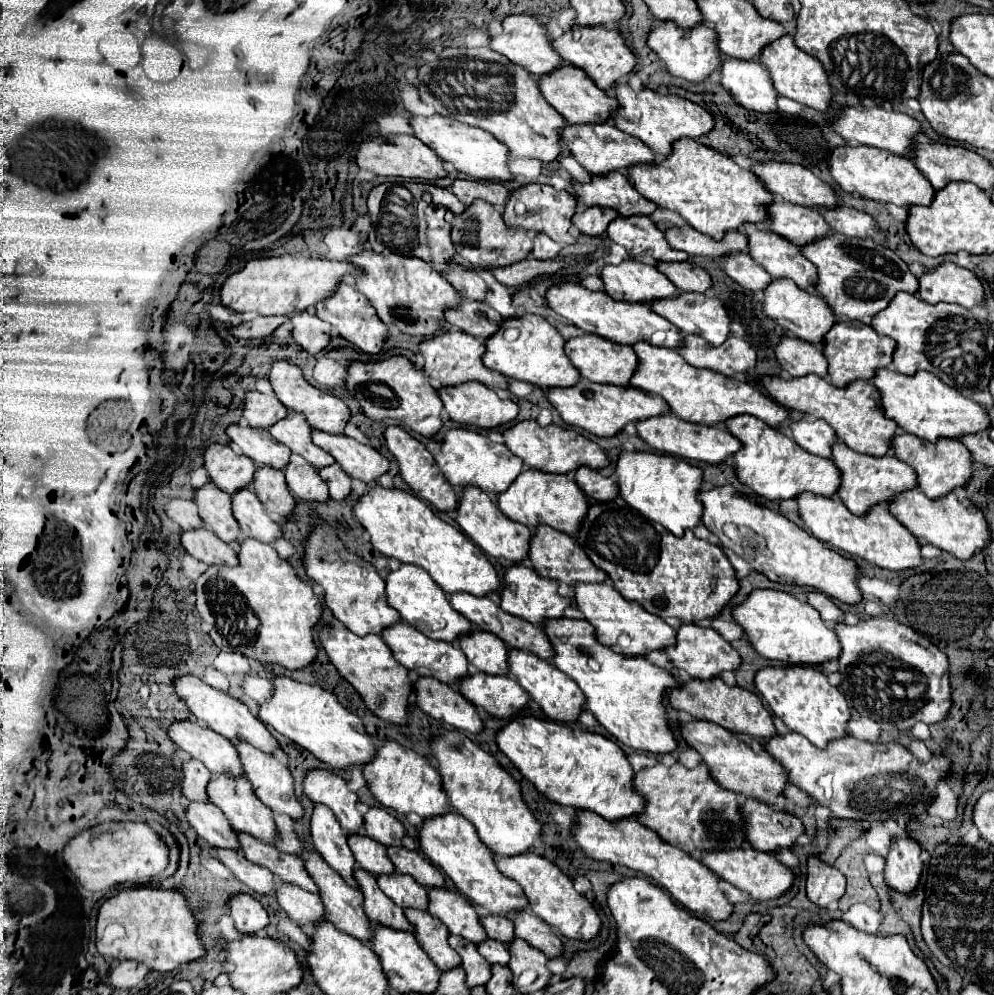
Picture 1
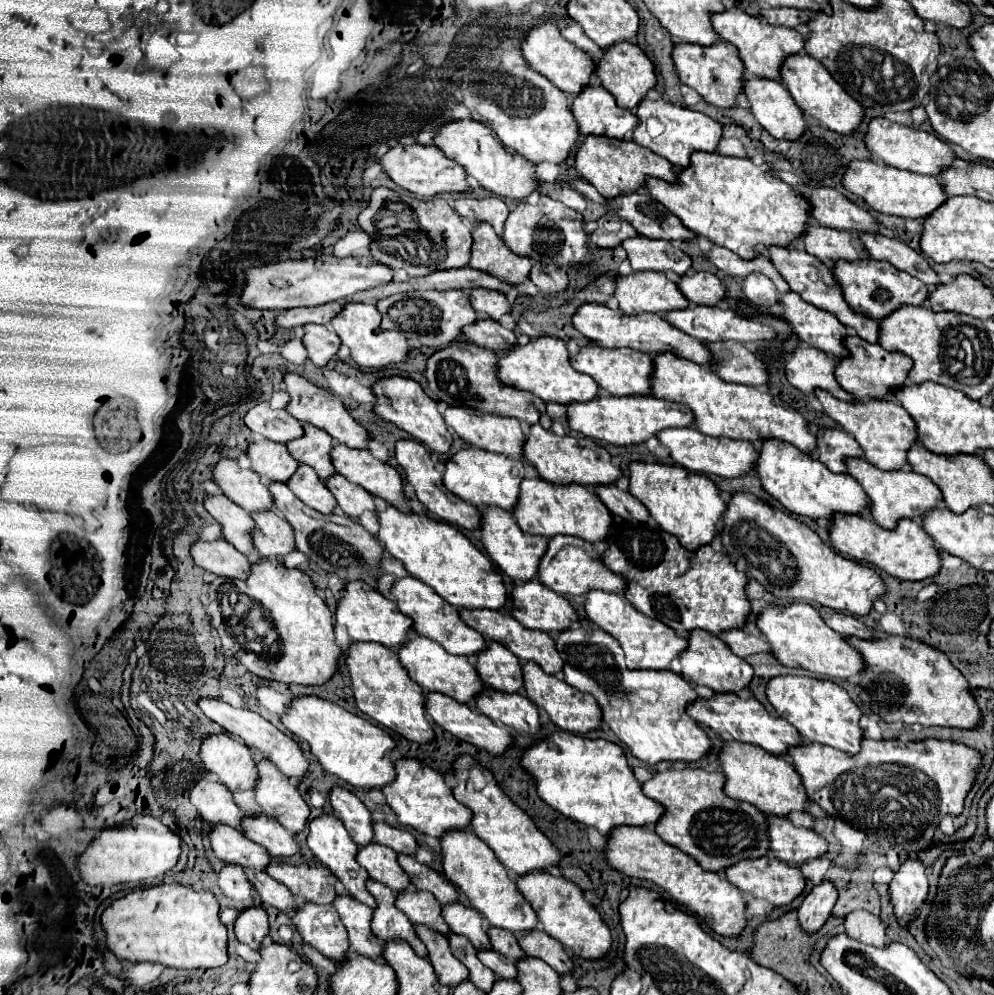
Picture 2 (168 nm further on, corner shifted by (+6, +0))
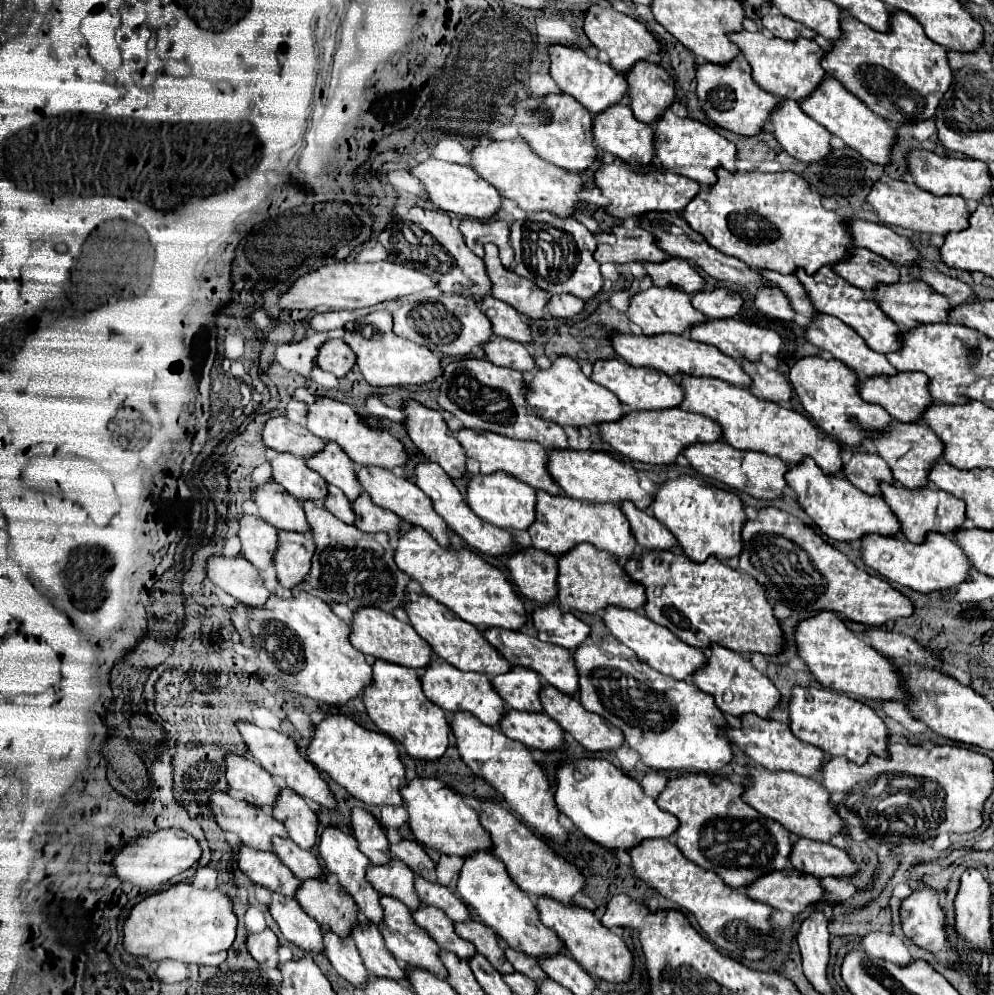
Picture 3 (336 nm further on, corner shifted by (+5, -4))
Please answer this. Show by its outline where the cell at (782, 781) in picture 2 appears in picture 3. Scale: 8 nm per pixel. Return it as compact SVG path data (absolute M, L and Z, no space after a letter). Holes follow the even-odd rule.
M749 765L749 783L743 787L743 799L761 815L775 819L797 837L829 841L845 829L845 823L837 817L833 805L829 803L829 793L811 777L801 777L789 771L767 771L757 765Z

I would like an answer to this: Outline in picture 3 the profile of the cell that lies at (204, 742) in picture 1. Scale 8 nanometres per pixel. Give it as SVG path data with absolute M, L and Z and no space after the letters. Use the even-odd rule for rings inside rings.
M235 753L225 755L225 777L231 789L241 791L245 795L245 801L257 807L275 805L279 785L261 765L249 761L245 755Z

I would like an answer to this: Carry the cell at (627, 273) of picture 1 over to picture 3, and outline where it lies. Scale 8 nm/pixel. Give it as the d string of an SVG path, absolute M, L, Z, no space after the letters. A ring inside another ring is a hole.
M651 285L645 291L639 291L637 295L631 297L629 319L643 329L645 335L657 335L657 333L685 333L689 327L705 321L705 315L693 309L691 305L691 295L681 293L679 289L661 289Z

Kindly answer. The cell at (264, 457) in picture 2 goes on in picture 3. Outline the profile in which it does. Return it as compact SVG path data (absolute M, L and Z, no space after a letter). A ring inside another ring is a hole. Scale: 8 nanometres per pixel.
M277 453L269 461L273 481L285 487L293 497L299 501L311 499L319 505L323 503L327 495L327 481L321 479L313 469L309 469L301 457L293 457L291 453Z

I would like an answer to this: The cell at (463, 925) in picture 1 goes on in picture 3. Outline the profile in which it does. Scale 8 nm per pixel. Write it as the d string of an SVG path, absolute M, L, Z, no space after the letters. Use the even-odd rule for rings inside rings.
M465 921L465 923L455 923L455 929L457 929L457 935L471 941L475 945L475 949L485 955L491 965L499 971L499 973L513 973L515 969L511 967L509 961L505 961L505 955L503 955L503 945L499 943L497 935L493 929L489 929L487 925L479 923L479 921Z

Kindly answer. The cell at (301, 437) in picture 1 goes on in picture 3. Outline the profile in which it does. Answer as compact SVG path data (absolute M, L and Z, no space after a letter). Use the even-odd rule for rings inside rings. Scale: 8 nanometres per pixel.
M325 441L325 449L321 449L321 453L315 453L313 457L307 457L305 465L317 471L327 483L339 487L349 501L355 501L363 491L363 487L355 479L355 463L349 461L345 451L333 441Z

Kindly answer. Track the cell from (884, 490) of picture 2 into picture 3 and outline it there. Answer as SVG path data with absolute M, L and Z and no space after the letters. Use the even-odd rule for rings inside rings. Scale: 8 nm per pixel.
M881 483L881 497L893 511L893 515L901 521L901 537L911 543L921 543L929 531L937 533L953 533L963 527L965 521L965 503L941 489L921 487L921 489L907 489L891 483Z

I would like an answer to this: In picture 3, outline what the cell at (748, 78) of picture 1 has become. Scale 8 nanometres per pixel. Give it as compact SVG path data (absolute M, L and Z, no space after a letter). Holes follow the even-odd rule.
M783 99L771 115L773 137L799 161L819 161L829 153L829 131L807 117L797 101Z

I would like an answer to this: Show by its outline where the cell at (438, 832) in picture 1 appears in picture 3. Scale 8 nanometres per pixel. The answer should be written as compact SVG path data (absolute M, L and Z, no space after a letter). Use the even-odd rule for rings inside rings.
M477 851L475 855L465 857L459 871L457 893L467 905L477 911L479 919L485 925L489 925L503 941L507 941L509 947L523 951L529 957L555 955L563 951L563 941L541 923L533 899L527 893L521 893L517 885L513 885L513 879L509 877L505 865L491 851Z

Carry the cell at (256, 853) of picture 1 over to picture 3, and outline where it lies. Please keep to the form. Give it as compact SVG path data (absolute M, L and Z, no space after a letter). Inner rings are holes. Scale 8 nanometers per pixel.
M315 879L315 887L309 891L309 881L305 881L295 899L321 927L331 927L333 933L347 937L351 927L357 923L357 905L349 893L341 893L341 885L331 879Z

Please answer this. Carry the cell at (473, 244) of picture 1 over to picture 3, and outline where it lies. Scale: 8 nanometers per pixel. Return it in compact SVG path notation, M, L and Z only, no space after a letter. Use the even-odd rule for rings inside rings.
M489 243L485 245L485 271L489 273L491 279L491 295L509 303L515 307L519 313L531 317L531 319L541 319L547 317L545 305L547 305L547 293L543 289L537 289L533 281L513 273L511 269L505 269L501 265L497 245Z

